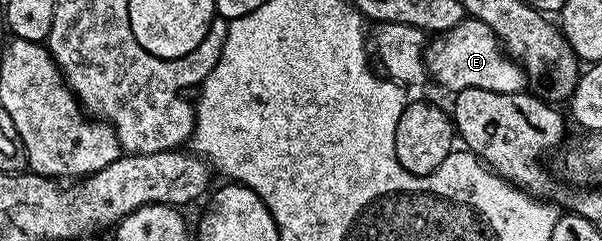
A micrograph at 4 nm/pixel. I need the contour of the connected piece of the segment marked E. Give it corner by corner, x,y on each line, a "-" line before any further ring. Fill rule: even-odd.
466,18
458,26
433,35
424,50
424,66
432,76
452,94
473,88
494,90
498,94
514,94
526,88
526,73
517,61
504,50
500,39
493,34
486,22

